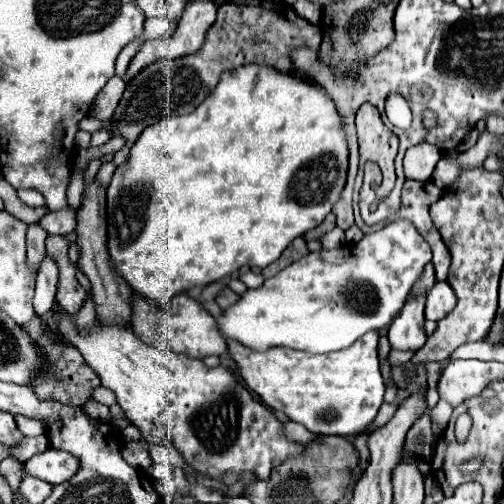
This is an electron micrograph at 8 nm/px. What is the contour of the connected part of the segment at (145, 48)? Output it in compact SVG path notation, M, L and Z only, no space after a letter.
M190 1L188 9L184 11L184 17L180 19L180 25L176 27L176 31L170 37L158 37L158 39L150 39L150 41L142 43L140 51L130 61L130 67L128 67L126 75L124 75L124 81L132 79L144 65L150 65L152 61L158 61L158 59L176 59L176 57L184 57L184 55L196 53L204 45L206 33L212 27L214 19L216 19L216 7L214 7L212 1L206 1L206 3L202 3L202 1Z

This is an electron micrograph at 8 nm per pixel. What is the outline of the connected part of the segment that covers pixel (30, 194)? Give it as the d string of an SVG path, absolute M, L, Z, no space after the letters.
M18 190L18 197L20 200L30 207L42 207L45 206L45 200L41 193L36 190Z

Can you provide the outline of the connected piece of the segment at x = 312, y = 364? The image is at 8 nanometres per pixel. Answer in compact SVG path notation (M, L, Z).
M366 333L356 345L326 355L296 349L256 353L236 345L236 341L228 341L228 351L238 363L246 385L260 395L262 403L286 413L288 419L302 423L310 433L354 437L366 431L384 403L384 379L378 367L378 333Z

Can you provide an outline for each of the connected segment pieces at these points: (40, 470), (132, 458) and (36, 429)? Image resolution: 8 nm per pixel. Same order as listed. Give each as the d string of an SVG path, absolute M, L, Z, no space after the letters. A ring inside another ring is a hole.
M46 449L44 453L34 455L24 463L24 471L32 477L38 477L42 481L48 481L50 485L58 485L68 481L78 469L76 457L72 457L66 451Z
M130 441L122 449L122 457L128 465L132 465L138 471L146 471L152 465L152 459L148 457L148 451L140 441Z
M16 415L16 425L18 429L24 433L24 435L42 435L46 429L44 429L44 423L38 423L30 417L22 417L22 415Z

